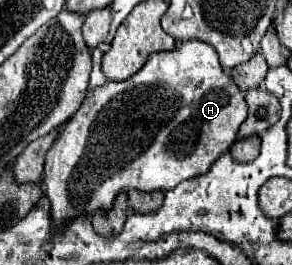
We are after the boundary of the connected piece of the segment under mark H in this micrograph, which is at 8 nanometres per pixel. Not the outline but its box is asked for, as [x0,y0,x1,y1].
[42,39,248,223]

